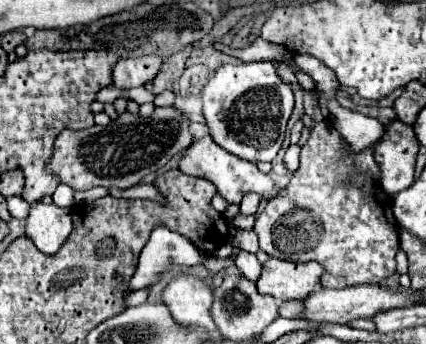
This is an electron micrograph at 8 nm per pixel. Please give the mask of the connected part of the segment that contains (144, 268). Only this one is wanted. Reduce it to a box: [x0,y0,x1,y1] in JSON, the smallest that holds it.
[128,225,204,291]

